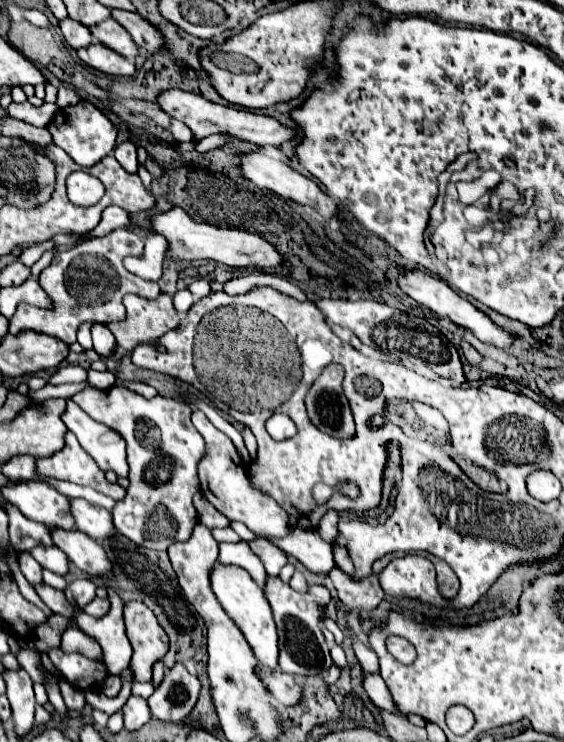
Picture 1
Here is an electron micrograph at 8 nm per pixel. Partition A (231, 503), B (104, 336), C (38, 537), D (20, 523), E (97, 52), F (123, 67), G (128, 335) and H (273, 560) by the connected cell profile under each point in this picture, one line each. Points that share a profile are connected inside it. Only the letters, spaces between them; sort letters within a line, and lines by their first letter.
A
B
C D
E F
G
H

